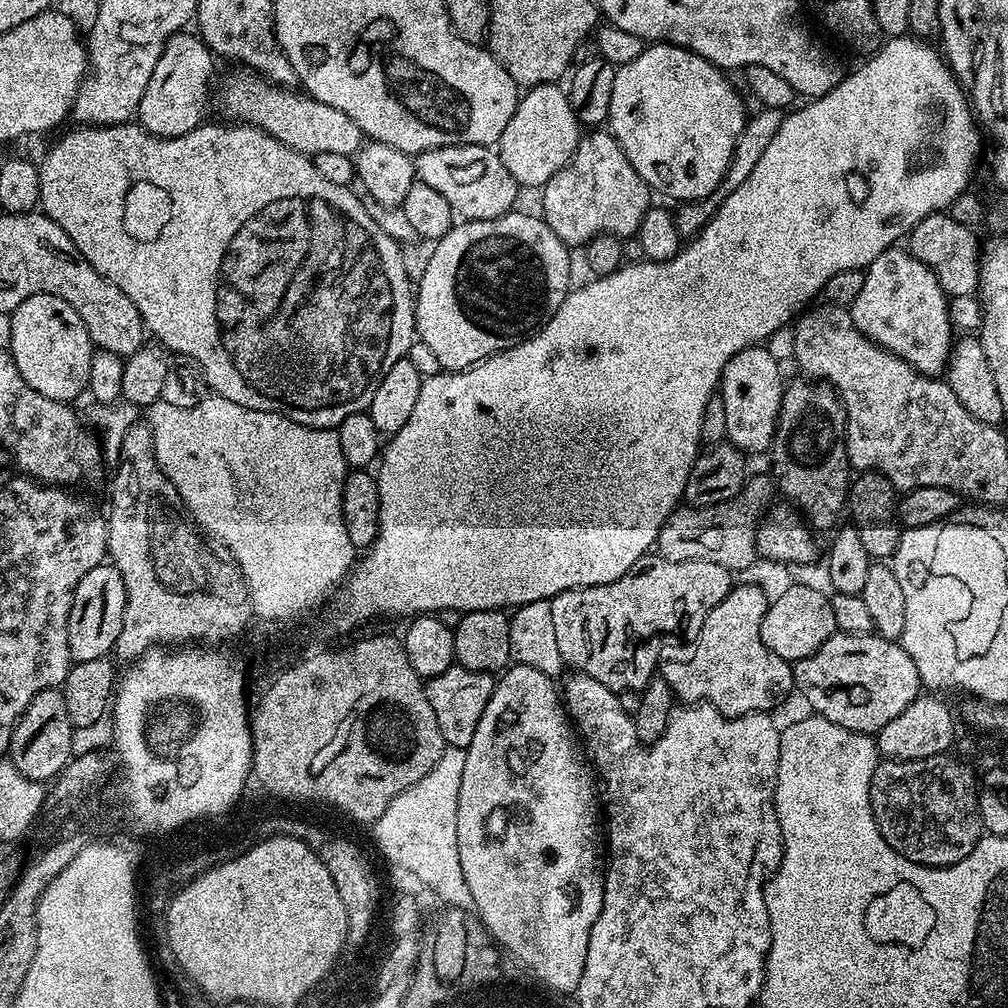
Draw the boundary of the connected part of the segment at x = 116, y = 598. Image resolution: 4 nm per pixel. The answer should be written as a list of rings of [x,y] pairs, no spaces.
[[[111,563],[100,564],[78,582],[67,619],[67,646],[73,663],[100,658],[113,651],[125,616],[125,600],[125,583]]]

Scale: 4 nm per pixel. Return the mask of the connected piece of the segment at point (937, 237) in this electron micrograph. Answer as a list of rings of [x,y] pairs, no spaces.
[[[934,212],[922,218],[906,237],[907,251],[936,275],[944,295],[949,298],[958,295],[975,297],[980,287],[982,248],[978,240],[976,244],[976,236],[972,232],[975,231],[969,225],[954,222],[954,218],[944,212]]]

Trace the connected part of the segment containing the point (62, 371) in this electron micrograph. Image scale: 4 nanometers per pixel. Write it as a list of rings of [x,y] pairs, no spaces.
[[[34,294],[30,298],[26,298],[26,302],[22,302],[22,306],[13,310],[10,320],[12,320],[12,325],[8,328],[6,348],[14,358],[18,374],[22,374],[24,381],[34,390],[38,390],[38,394],[46,394],[46,398],[65,402],[75,401],[75,396],[80,391],[83,393],[87,389],[94,345],[82,318],[78,318],[74,306],[62,302],[62,298],[57,296]]]

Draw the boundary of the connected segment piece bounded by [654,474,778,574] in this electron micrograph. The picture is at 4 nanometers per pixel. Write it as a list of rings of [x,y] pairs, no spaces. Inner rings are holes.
[[[749,475],[740,492],[726,502],[705,508],[678,506],[666,518],[656,539],[655,551],[670,562],[718,562],[718,566],[726,566],[729,572],[739,574],[758,559],[756,529],[773,503],[772,495],[777,492],[771,475]]]

